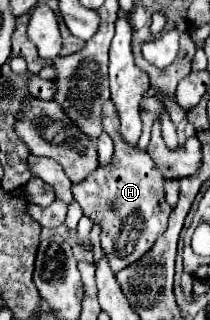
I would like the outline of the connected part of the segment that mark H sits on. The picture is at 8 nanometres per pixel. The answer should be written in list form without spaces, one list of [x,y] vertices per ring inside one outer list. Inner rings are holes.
[[[112,100],[104,104],[102,128],[114,140],[112,164],[100,166],[84,182],[72,186],[72,192],[84,214],[102,226],[102,250],[108,254],[112,270],[120,272],[152,250],[152,246],[168,226],[172,208],[164,198],[164,178],[152,158],[148,158],[148,154],[140,152],[136,146],[128,146],[126,142],[122,142],[120,118]]]

